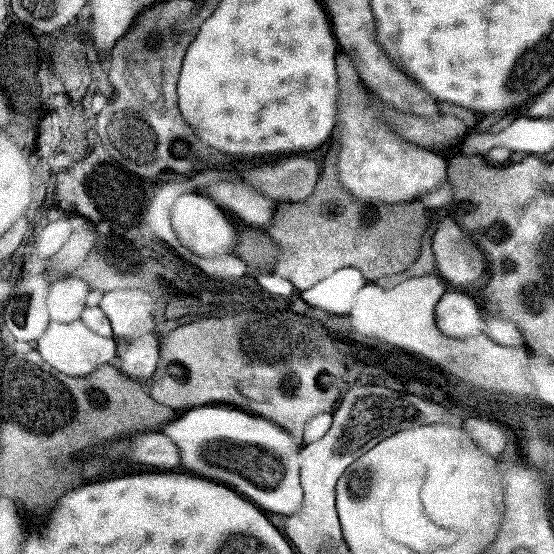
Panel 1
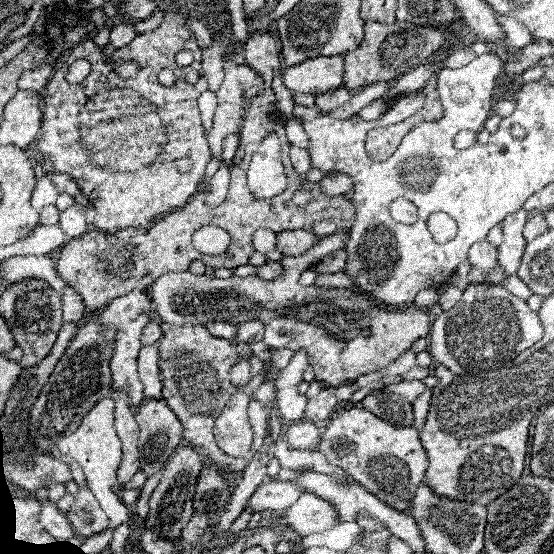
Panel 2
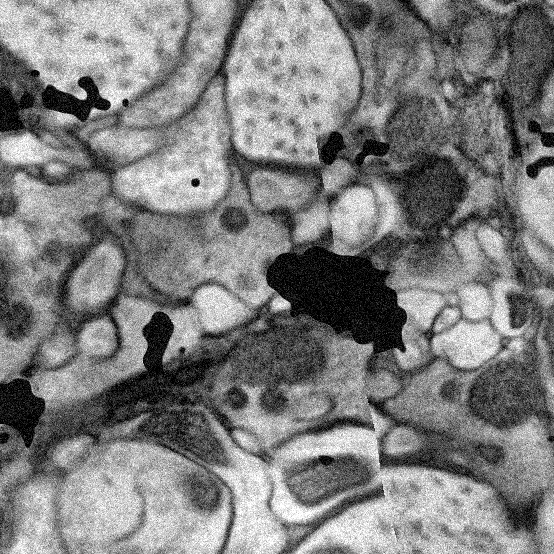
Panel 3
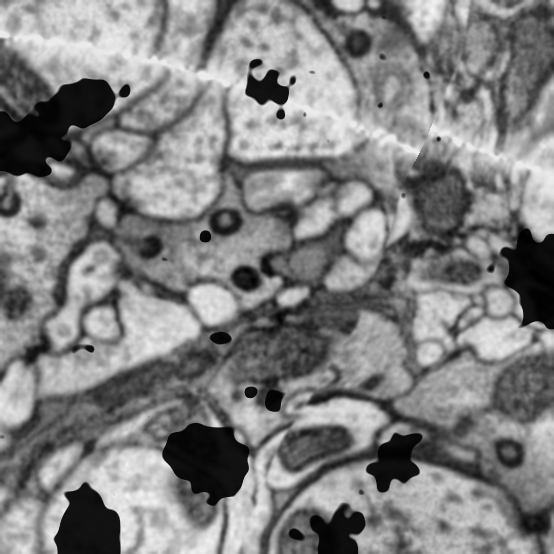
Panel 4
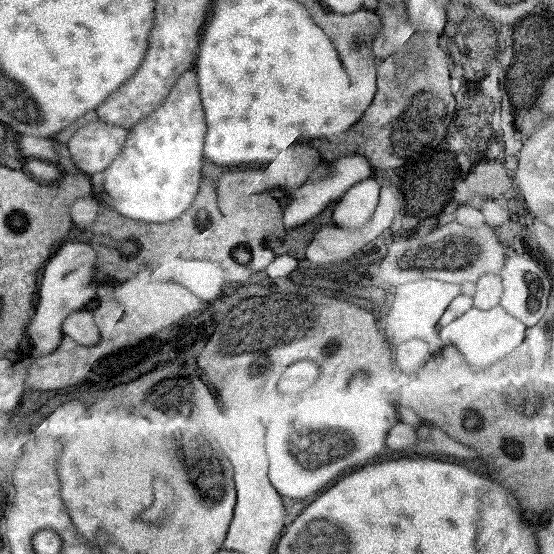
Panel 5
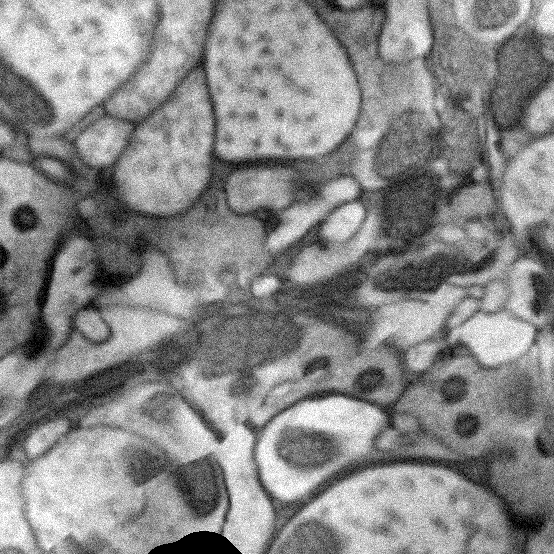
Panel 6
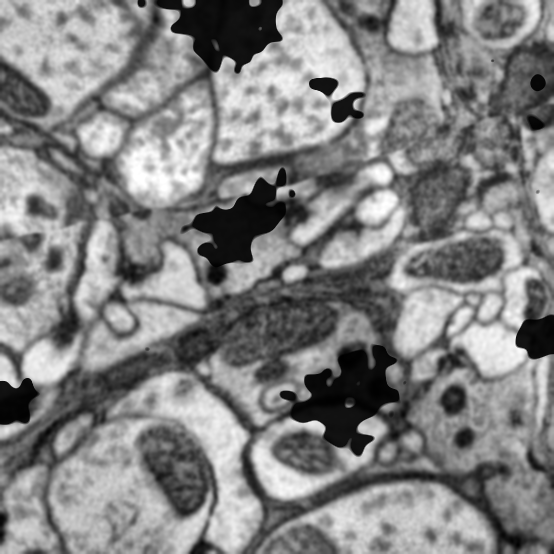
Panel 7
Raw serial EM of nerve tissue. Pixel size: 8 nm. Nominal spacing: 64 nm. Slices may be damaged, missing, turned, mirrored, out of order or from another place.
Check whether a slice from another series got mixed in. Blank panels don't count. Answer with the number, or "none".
2

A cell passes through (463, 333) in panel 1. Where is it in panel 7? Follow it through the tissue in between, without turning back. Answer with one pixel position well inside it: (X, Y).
(115, 312)

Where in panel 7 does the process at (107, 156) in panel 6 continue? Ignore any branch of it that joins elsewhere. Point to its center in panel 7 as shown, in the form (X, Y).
(99, 140)

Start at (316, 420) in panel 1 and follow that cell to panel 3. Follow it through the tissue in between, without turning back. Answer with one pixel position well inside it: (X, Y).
(244, 439)

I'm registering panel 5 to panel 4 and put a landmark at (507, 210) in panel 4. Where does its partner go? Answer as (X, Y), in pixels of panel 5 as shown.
(505, 176)

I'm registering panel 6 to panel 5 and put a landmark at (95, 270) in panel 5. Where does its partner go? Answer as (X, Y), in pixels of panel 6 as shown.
(103, 266)

